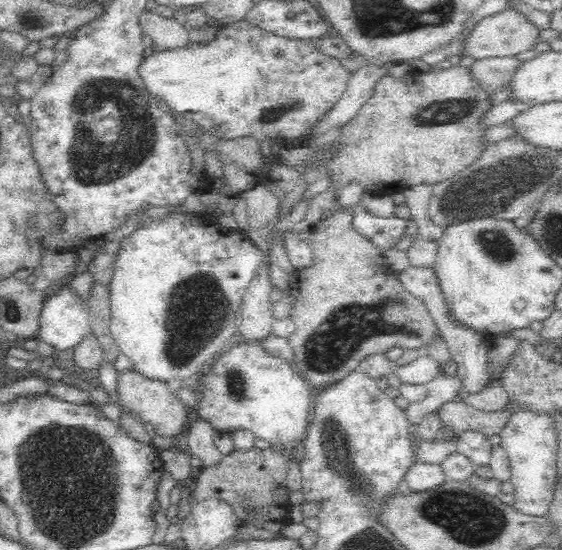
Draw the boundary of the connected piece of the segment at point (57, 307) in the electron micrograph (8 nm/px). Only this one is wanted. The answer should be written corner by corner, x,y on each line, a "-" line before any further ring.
63,288
62,290
53,291
44,303
41,319
39,324
38,339
51,345
55,353
65,351
69,348
75,348
85,337
92,333
90,319
93,313
90,304
79,298
71,289

